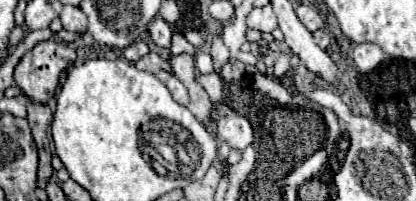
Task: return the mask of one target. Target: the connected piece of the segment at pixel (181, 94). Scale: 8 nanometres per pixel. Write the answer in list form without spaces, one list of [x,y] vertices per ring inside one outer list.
[[[162,73],[160,79],[162,79],[162,83],[168,87],[168,91],[172,93],[174,101],[178,101],[180,105],[188,105],[188,91],[186,91],[186,87],[176,79],[176,75],[172,75],[172,73]]]

